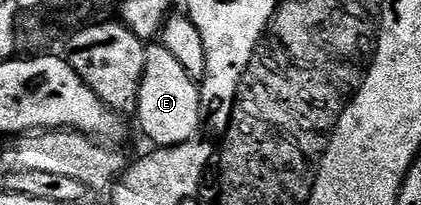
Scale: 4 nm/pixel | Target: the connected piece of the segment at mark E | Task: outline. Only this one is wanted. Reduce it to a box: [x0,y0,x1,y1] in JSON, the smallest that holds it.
[135,42,201,148]

